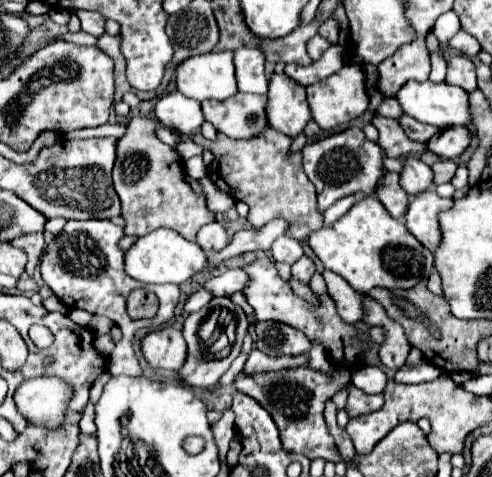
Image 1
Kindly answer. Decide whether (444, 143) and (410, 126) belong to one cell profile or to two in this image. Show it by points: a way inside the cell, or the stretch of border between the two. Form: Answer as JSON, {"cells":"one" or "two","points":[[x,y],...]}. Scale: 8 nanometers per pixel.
{"cells":"two","points":[[426,144],[435,134],[439,134],[441,130]]}

